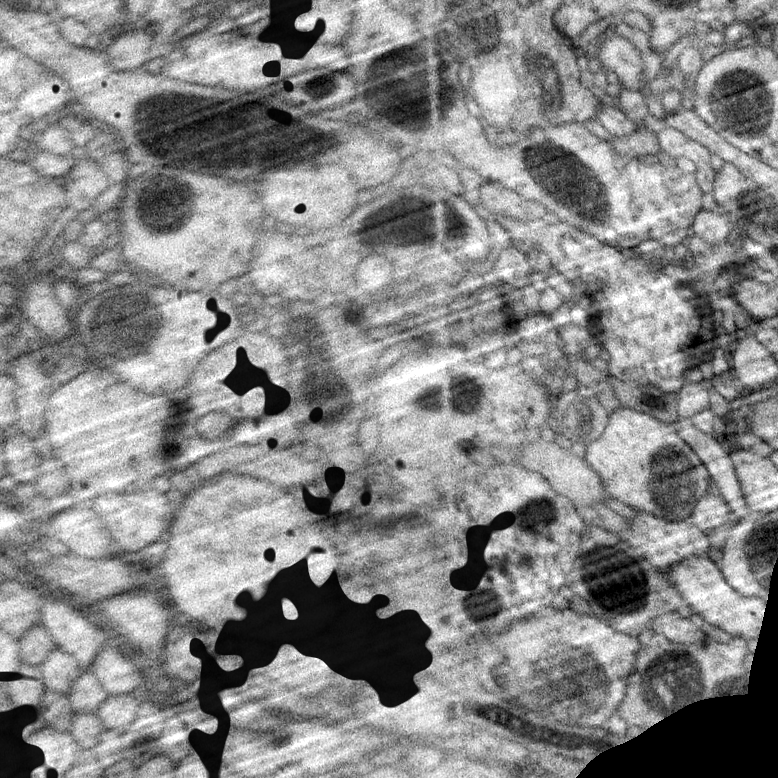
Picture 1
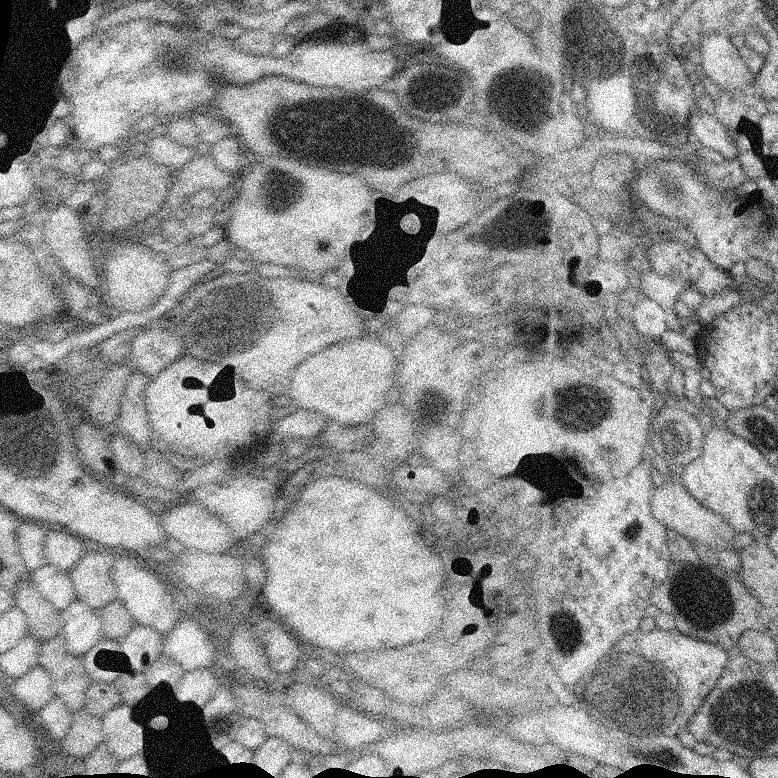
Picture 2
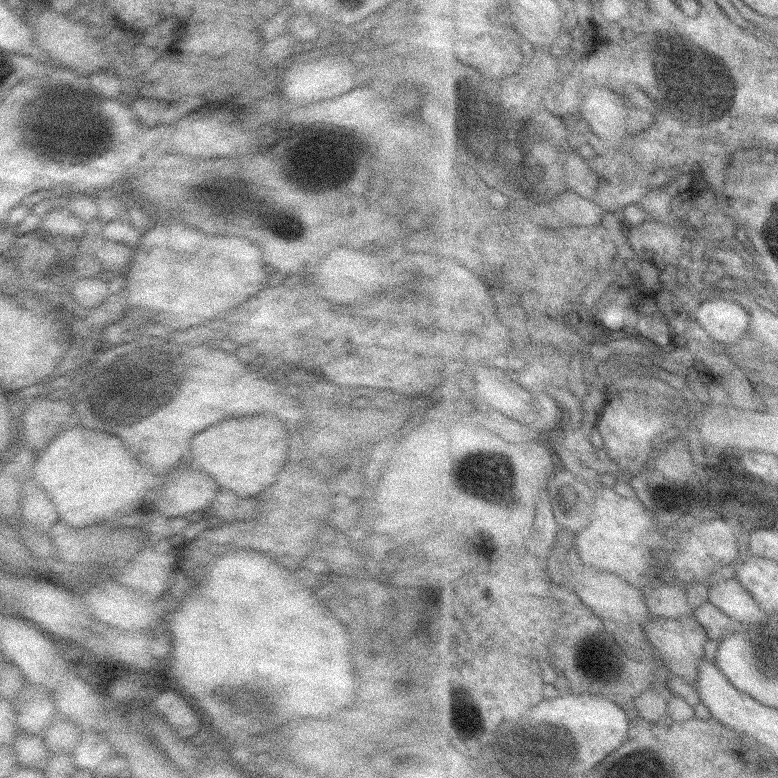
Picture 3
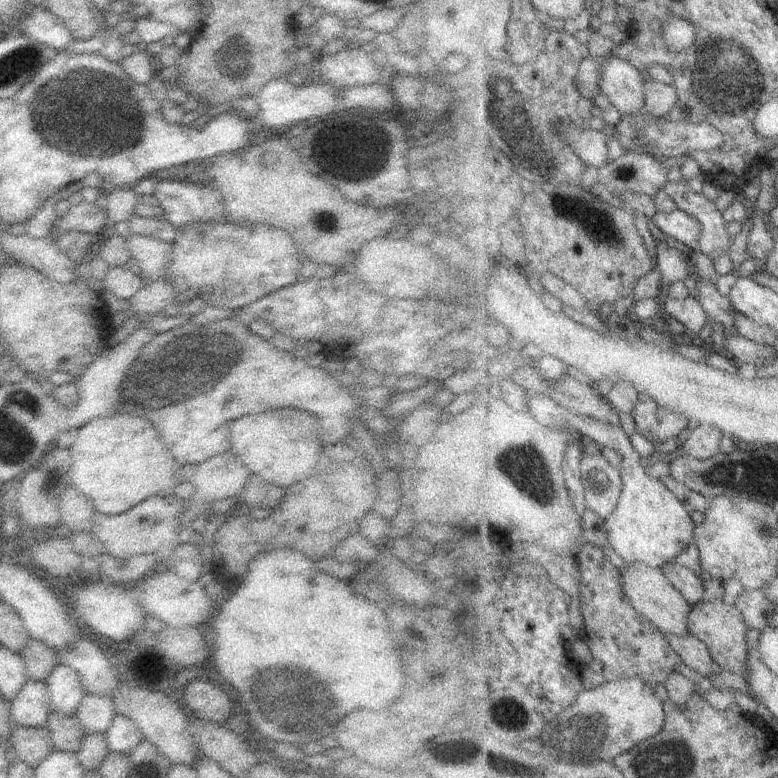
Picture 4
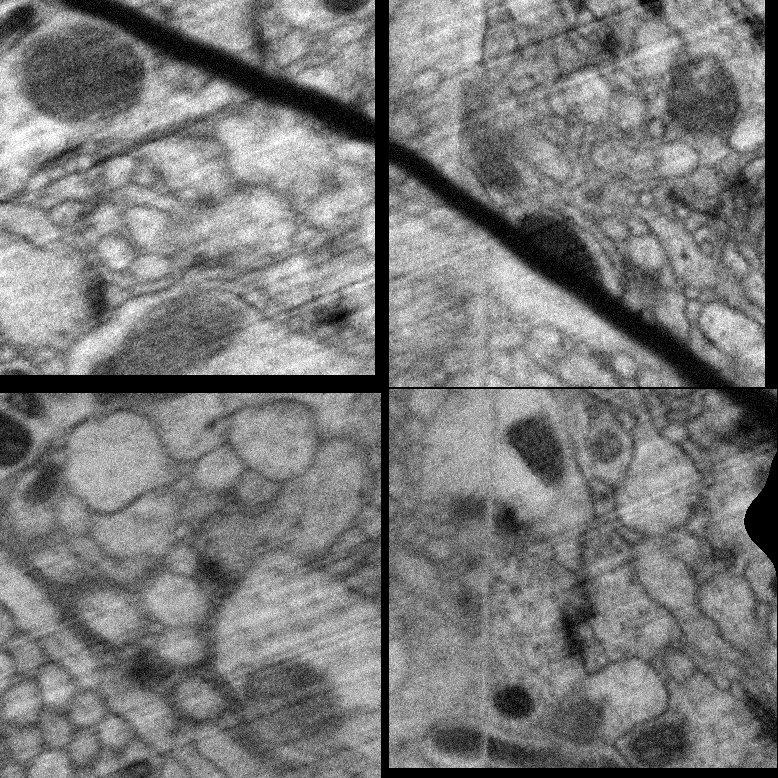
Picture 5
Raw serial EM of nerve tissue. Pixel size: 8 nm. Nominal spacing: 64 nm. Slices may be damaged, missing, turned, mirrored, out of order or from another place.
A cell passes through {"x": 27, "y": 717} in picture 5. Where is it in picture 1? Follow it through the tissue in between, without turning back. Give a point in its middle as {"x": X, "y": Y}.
{"x": 26, "y": 687}

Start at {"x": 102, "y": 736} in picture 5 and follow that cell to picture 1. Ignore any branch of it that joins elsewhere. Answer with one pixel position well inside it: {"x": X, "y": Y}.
{"x": 118, "y": 712}

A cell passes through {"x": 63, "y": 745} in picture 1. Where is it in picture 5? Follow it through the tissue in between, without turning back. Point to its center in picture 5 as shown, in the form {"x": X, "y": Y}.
{"x": 51, "y": 773}

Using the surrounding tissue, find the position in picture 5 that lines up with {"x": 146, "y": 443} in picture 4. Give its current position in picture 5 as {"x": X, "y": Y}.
{"x": 141, "y": 440}

